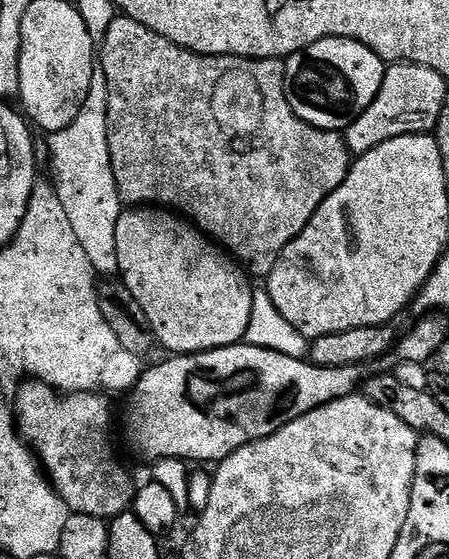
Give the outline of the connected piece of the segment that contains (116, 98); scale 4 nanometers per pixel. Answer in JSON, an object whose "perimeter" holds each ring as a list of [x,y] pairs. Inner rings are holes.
{"perimeter":[[[116,17],[110,27],[108,27],[107,35],[100,42],[100,75],[101,78],[102,75],[106,78],[104,94],[106,97],[106,124],[108,125],[108,149],[110,150],[110,160],[112,161],[112,173],[116,177],[116,189],[118,190],[118,196],[122,198],[123,204],[157,205],[159,208],[169,209],[171,212],[185,217],[203,235],[213,239],[215,243],[225,248],[251,276],[262,275],[262,277],[268,277],[272,273],[272,269],[276,265],[276,261],[278,260],[278,256],[281,255],[282,250],[306,228],[308,221],[312,221],[316,209],[320,209],[322,202],[336,189],[340,189],[340,185],[345,181],[346,174],[349,173],[352,166],[352,152],[347,147],[345,138],[339,132],[321,131],[320,128],[308,125],[300,117],[296,117],[296,113],[286,96],[286,64],[277,59],[239,59],[233,55],[195,55],[192,51],[183,51],[181,47],[176,46],[175,43],[168,41],[164,37],[160,37],[160,33],[148,29],[143,23],[137,23],[135,19]]]}

